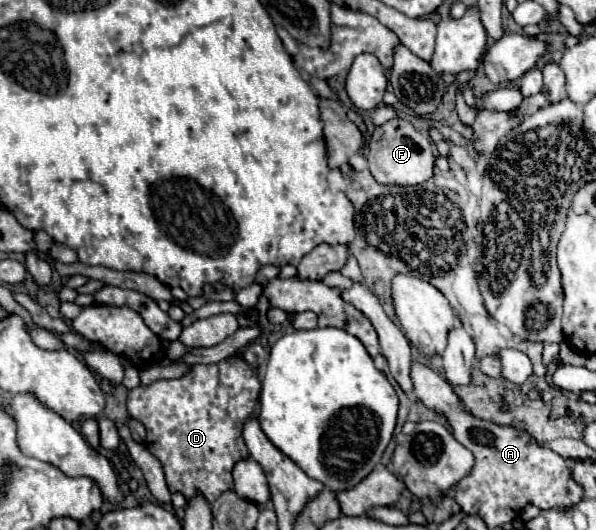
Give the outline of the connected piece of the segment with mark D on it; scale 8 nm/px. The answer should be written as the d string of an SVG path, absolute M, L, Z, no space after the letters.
M237 357L213 365L193 365L181 379L161 379L129 391L129 415L145 425L145 447L161 461L169 491L181 491L187 499L201 491L213 503L221 493L233 489L233 465L247 457L241 429L255 411L259 391L257 369Z

